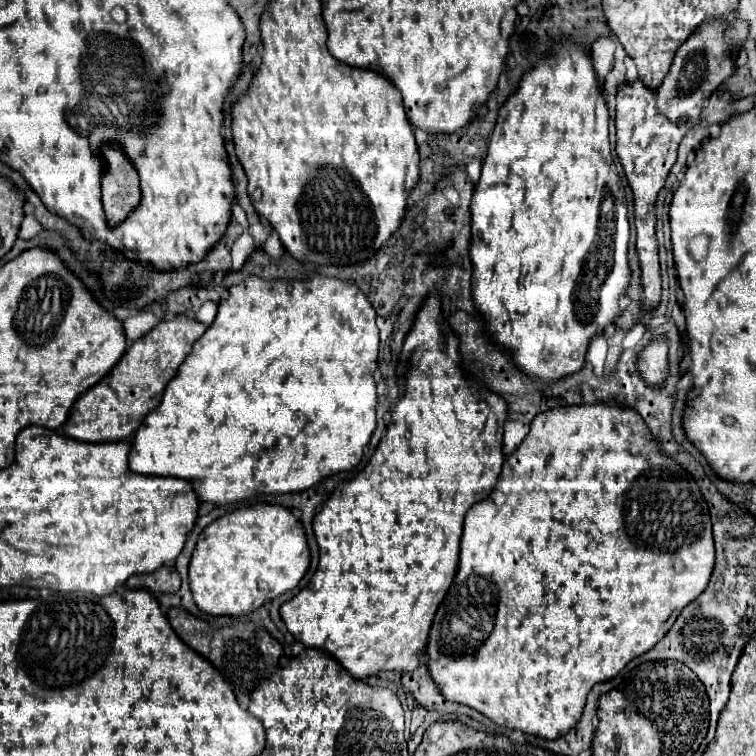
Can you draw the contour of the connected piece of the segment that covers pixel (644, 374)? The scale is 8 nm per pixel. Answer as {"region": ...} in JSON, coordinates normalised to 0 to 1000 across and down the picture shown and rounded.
{"region":[[[878,444],[865,447],[847,474],[841,476],[841,489],[847,489],[847,500],[857,505],[857,511],[876,511],[884,500],[884,450]]]}

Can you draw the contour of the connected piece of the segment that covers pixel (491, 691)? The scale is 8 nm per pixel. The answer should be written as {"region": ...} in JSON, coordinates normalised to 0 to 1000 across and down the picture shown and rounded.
{"region":[[[788,532],[714,545],[704,556],[693,585],[669,606],[653,648],[640,661],[630,664],[616,680],[606,759],[577,810],[566,844],[563,862],[569,868],[569,892],[593,926],[638,942],[659,960],[733,979],[762,960],[770,947],[775,918],[786,905],[810,899],[836,870],[857,862],[881,841],[897,812],[937,775],[944,743],[947,725],[942,712],[942,690],[937,667],[921,635],[892,606],[884,606],[878,595],[873,595],[873,585],[857,574],[857,563],[852,563],[852,556],[841,548],[841,542]]]}

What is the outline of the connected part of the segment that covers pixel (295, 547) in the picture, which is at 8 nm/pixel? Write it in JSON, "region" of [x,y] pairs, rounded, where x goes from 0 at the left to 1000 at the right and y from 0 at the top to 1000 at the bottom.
{"region":[[[341,664],[317,669],[270,698],[251,741],[251,780],[262,804],[275,812],[325,812],[392,778],[407,749],[410,725],[399,690],[378,669]]]}

